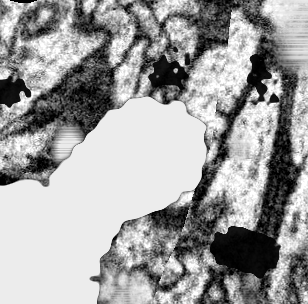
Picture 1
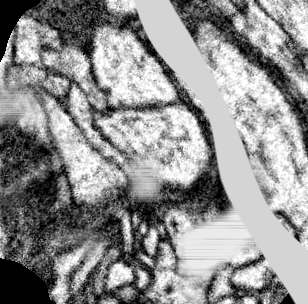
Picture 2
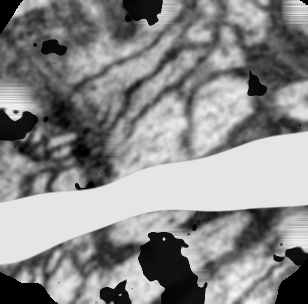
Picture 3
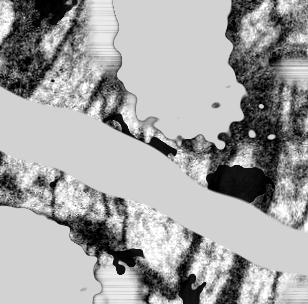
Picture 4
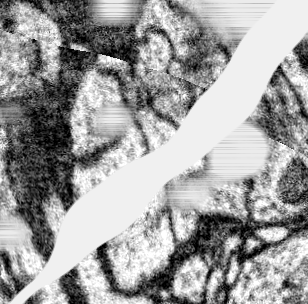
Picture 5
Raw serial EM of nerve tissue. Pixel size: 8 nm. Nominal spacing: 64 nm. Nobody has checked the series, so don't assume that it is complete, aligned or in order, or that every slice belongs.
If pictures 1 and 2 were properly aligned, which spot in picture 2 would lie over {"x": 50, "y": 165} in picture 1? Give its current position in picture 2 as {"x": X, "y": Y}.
{"x": 72, "y": 235}

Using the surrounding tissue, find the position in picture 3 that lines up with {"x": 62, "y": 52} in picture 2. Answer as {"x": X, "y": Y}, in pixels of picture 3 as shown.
{"x": 251, "y": 45}

